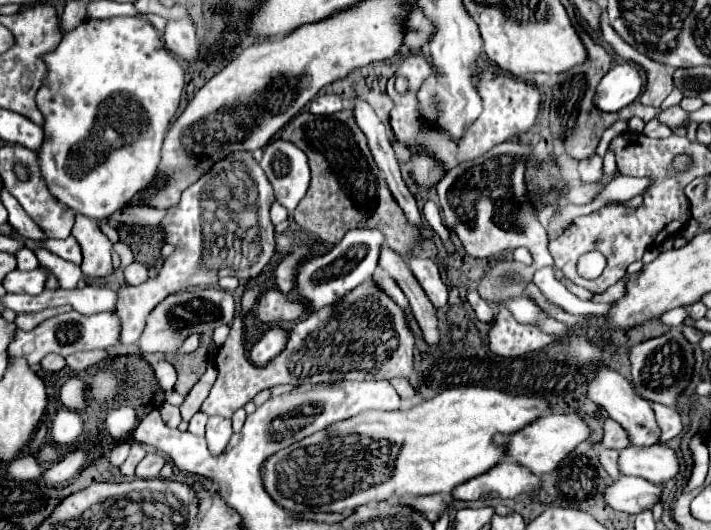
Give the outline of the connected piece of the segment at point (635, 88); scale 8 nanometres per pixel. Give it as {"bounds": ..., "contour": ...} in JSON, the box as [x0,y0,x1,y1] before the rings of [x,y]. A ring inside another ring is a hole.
{"bounds":[594,63,642,113],"contour":[[[618,63],[598,83],[594,105],[604,113],[616,113],[636,101],[640,93],[642,79],[638,67],[632,63]]]}

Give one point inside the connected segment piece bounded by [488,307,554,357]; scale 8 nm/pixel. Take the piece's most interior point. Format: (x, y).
(507, 337)

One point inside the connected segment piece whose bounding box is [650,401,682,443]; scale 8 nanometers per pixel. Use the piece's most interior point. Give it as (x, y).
(670, 423)

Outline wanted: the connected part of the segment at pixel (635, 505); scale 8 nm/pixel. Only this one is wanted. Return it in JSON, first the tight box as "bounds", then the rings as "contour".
{"bounds":[604,477,662,513],"contour":[[[620,477],[604,491],[604,501],[614,511],[640,513],[662,499],[662,485],[644,481],[640,477]]]}

